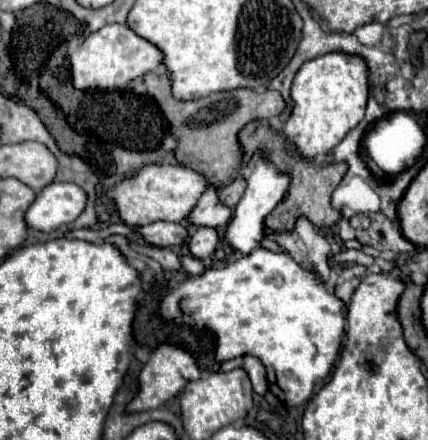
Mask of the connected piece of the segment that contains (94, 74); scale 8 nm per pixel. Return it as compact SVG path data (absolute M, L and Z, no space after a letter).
M106 24L98 32L90 34L76 52L72 52L72 86L76 90L127 90L134 78L142 78L144 74L160 68L162 58L162 52L154 44L134 34L126 24Z

